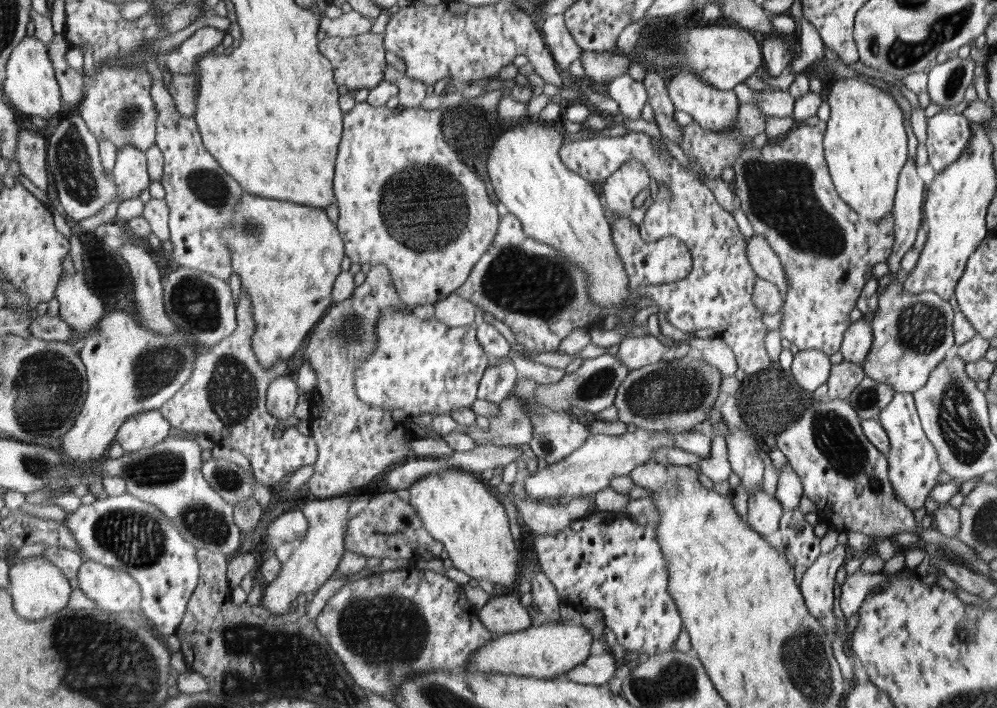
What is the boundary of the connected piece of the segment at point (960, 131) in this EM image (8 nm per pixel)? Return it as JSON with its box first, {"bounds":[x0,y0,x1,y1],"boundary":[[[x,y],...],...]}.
{"bounds":[926,110,972,172],"boundary":[[[944,110],[928,118],[926,148],[935,172],[950,166],[972,142],[971,122],[952,110]]]}

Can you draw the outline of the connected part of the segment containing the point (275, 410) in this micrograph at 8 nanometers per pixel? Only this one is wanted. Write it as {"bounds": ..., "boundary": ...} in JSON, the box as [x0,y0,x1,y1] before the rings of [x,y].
{"bounds":[266,374,298,426],"boundary":[[[289,374],[276,378],[270,382],[270,388],[266,391],[268,401],[266,406],[274,417],[282,419],[285,426],[291,426],[295,418],[294,410],[296,409],[298,398],[297,382],[294,382]]]}

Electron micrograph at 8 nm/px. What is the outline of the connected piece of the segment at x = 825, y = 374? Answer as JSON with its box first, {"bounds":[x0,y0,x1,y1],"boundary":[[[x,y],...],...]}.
{"bounds":[791,349,831,392],"boundary":[[[816,349],[798,351],[791,363],[792,376],[801,388],[814,392],[827,383],[831,372],[829,356]]]}

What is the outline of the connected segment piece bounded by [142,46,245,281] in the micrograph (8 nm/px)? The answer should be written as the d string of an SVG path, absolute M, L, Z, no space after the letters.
M147 47L148 56L143 66L152 75L150 96L156 101L158 118L155 143L163 154L163 175L159 180L166 192L165 202L169 208L170 242L174 245L171 254L180 267L210 274L222 281L229 281L233 275L232 259L225 241L219 232L234 217L234 207L240 203L245 191L241 184L222 170L220 163L209 153L201 138L196 118L182 116L175 106L167 87L164 86L163 74L154 59L153 50Z

